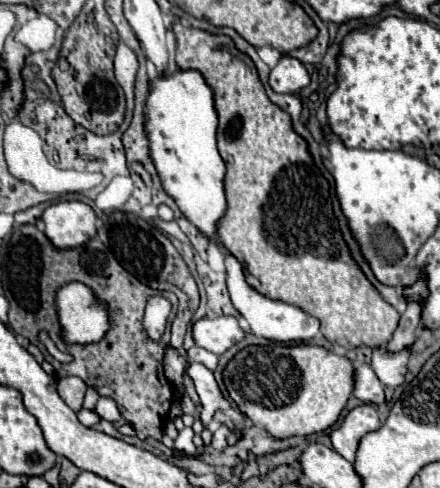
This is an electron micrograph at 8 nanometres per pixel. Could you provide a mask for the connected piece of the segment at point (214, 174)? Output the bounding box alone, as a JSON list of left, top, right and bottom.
[147,70,227,236]

